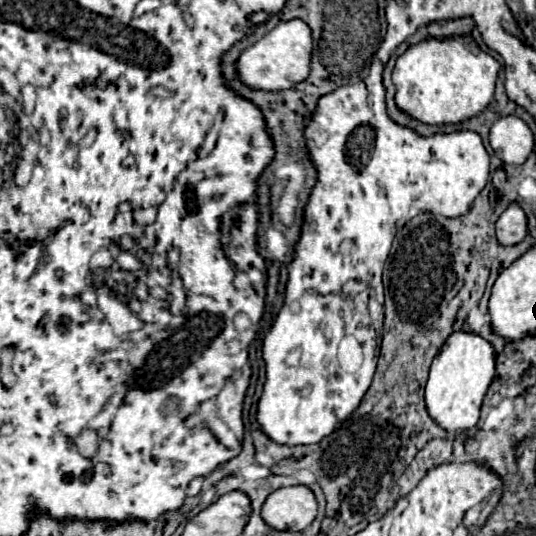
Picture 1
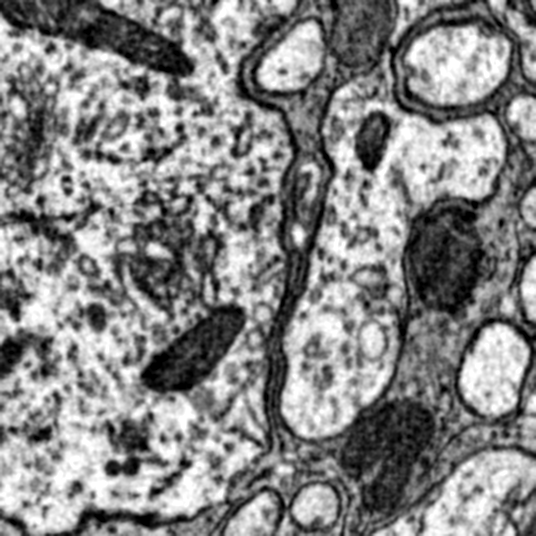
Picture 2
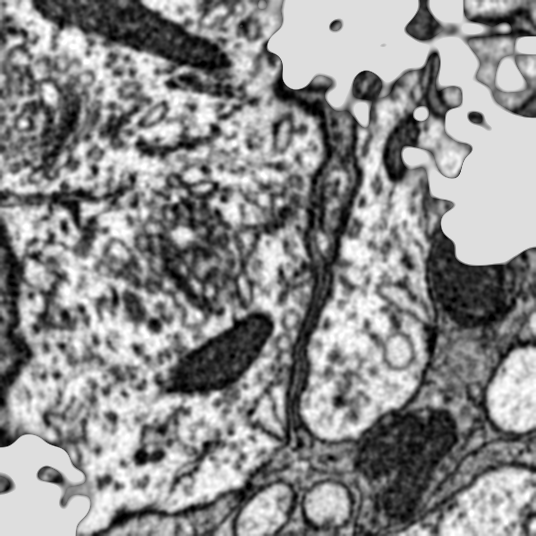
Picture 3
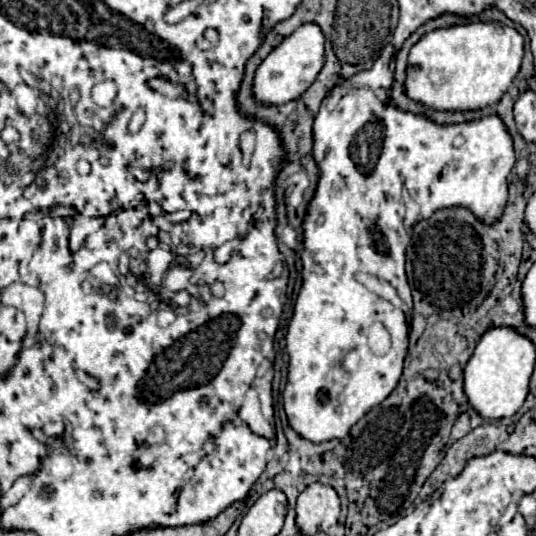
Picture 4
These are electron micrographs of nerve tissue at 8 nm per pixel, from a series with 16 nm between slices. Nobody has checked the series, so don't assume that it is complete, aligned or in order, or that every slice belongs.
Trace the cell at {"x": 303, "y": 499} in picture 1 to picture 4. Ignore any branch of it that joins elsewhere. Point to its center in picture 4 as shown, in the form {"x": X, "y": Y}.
{"x": 319, "y": 508}

